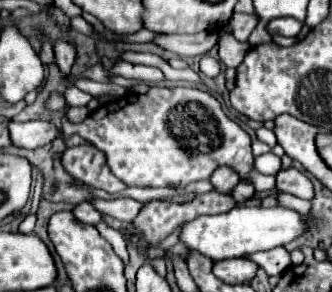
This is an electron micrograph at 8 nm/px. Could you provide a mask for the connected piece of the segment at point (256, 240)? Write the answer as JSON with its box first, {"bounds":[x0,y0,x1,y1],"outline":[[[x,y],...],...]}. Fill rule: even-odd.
{"bounds":[180,206,306,260],"outline":[[[236,206],[230,212],[216,216],[198,216],[192,222],[182,224],[180,242],[188,250],[196,250],[212,260],[240,258],[258,250],[270,250],[284,246],[300,236],[306,228],[306,216],[300,216],[290,208],[262,208],[262,206]]]}

